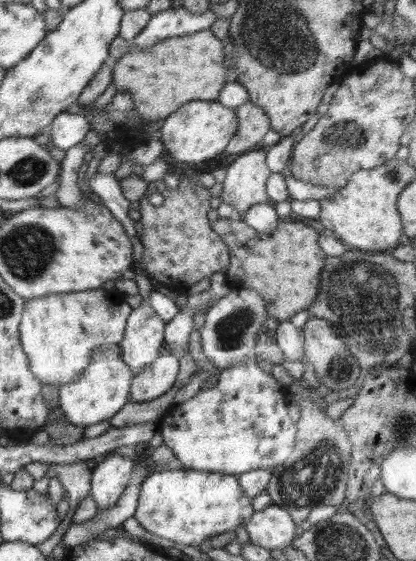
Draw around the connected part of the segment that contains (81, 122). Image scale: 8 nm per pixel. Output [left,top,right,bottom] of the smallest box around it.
[47,112,90,150]

